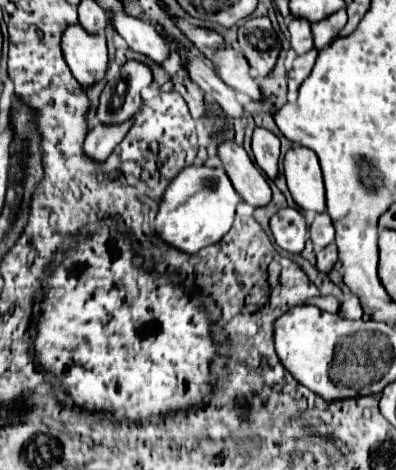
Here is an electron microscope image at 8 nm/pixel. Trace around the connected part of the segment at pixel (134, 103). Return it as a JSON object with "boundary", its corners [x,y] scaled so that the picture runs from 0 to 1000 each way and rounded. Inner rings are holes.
{"boundary":[[[323,128],[303,145],[298,179],[268,179],[253,200],[253,221],[242,234],[247,260],[283,268],[338,251],[359,226],[354,196],[379,174],[384,174],[379,145],[359,132]]]}

